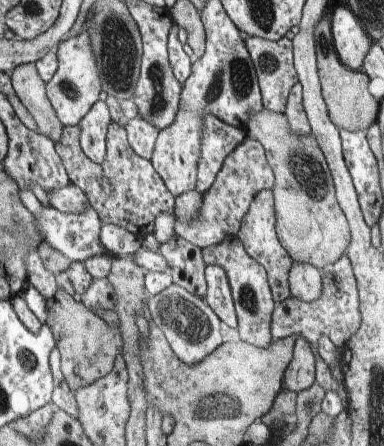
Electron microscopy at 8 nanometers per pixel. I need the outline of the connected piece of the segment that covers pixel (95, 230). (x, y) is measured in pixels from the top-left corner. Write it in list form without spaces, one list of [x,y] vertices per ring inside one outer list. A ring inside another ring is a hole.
[[[38,206],[33,210],[33,216],[39,241],[49,243],[53,248],[68,256],[69,260],[84,263],[87,259],[107,253],[105,245],[100,241],[103,222],[91,206],[83,213],[61,213],[54,207]]]

